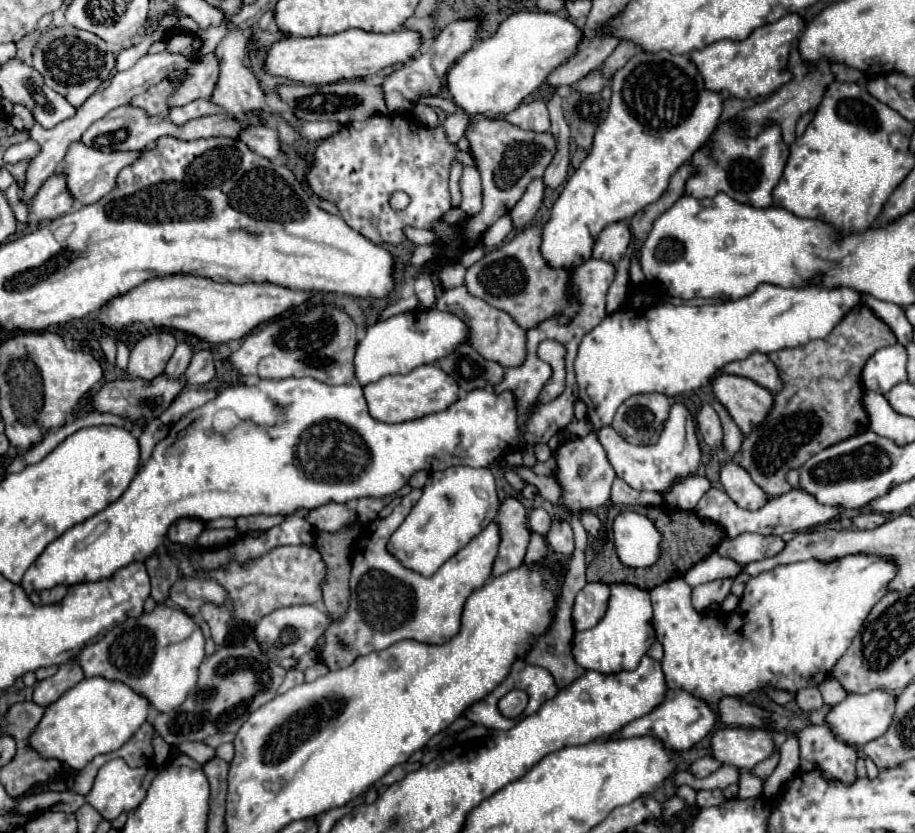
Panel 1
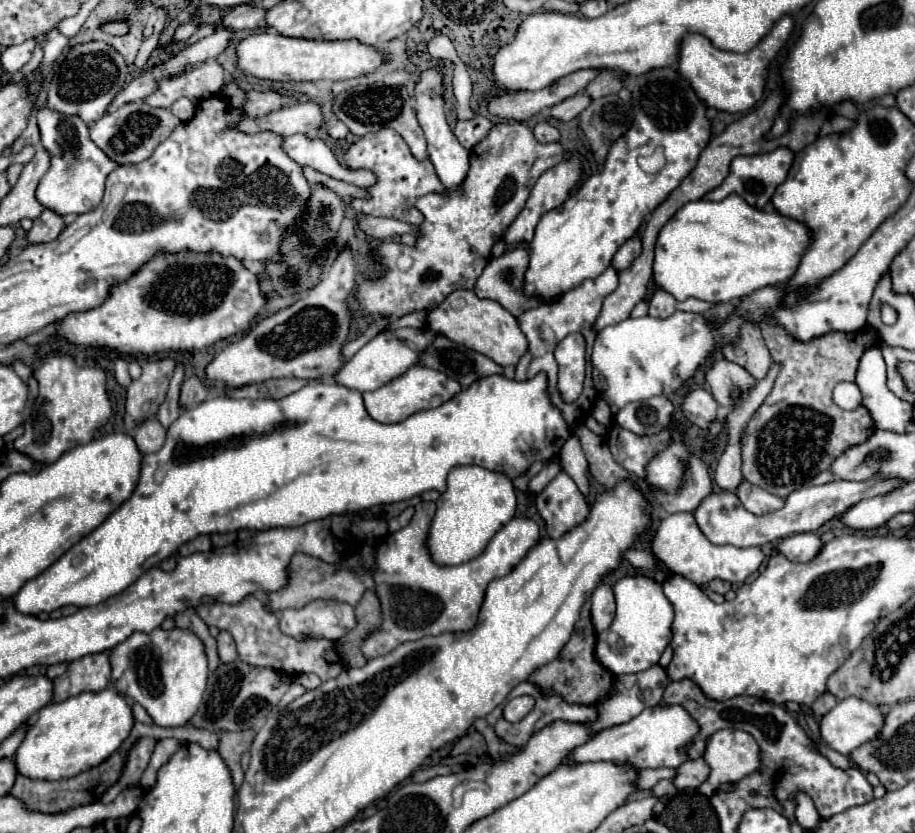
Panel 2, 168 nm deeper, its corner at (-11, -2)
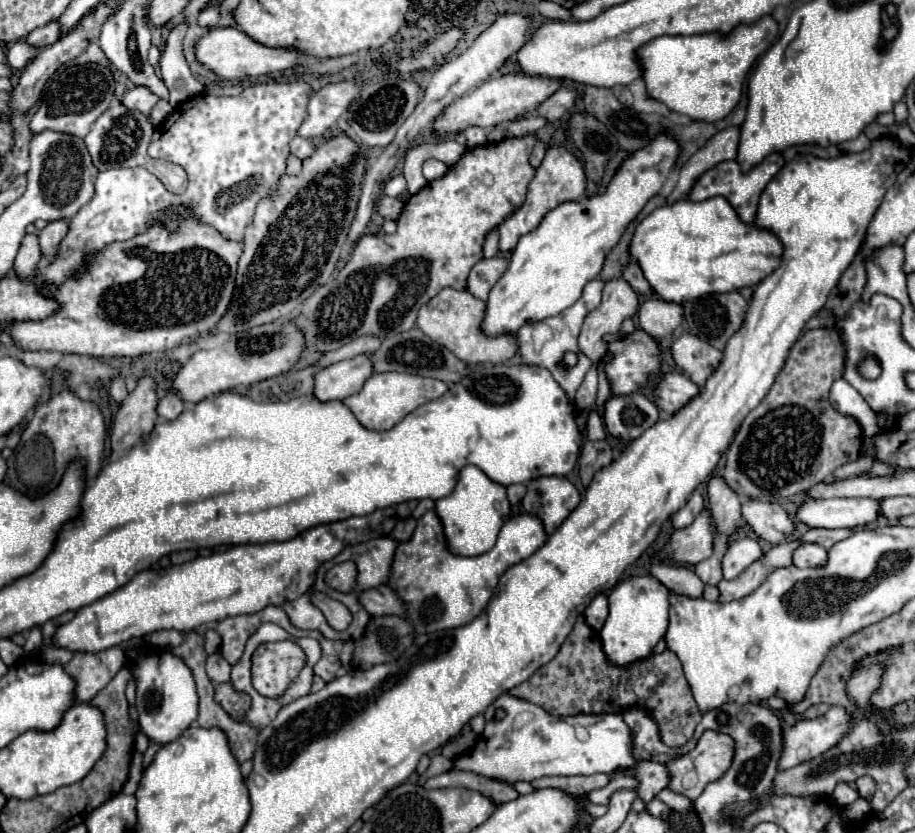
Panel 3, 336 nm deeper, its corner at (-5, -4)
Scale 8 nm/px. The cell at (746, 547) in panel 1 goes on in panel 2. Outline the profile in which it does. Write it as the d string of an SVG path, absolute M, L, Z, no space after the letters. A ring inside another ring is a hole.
M798 533L782 541L778 545L778 551L790 561L808 563L822 551L822 547L824 547L824 541L820 539L818 533Z

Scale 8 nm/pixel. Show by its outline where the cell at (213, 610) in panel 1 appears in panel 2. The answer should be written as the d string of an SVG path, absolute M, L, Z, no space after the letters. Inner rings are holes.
M226 631L218 635L218 655L220 655L220 663L232 663L238 659L236 645L232 643L232 637Z

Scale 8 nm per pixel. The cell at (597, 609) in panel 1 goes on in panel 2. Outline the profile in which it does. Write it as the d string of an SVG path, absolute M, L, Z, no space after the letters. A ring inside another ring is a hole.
M598 585L592 593L592 623L596 631L606 631L614 619L614 593L610 585Z

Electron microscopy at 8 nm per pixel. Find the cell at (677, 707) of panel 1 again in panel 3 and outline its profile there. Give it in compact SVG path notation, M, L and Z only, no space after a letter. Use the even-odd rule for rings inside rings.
M510 693L498 697L484 713L486 729L470 755L456 759L458 769L474 771L478 775L498 781L532 781L542 775L594 775L612 773L616 769L634 767L634 733L622 721L620 713L598 715L568 715L558 717L546 713L542 707L512 697ZM504 709L506 717L494 721L494 711Z

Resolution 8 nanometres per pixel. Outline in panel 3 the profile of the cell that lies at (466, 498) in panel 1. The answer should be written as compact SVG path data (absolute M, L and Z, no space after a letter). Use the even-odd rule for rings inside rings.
M466 465L456 477L456 487L448 497L436 501L436 513L442 521L450 553L462 557L476 557L494 547L498 531L510 513L506 487L490 481L478 467Z

